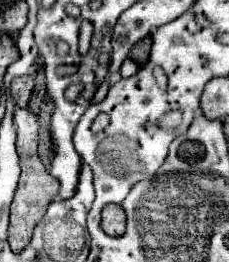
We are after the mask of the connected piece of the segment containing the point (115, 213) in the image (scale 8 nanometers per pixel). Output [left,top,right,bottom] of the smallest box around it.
[102,205,126,237]

